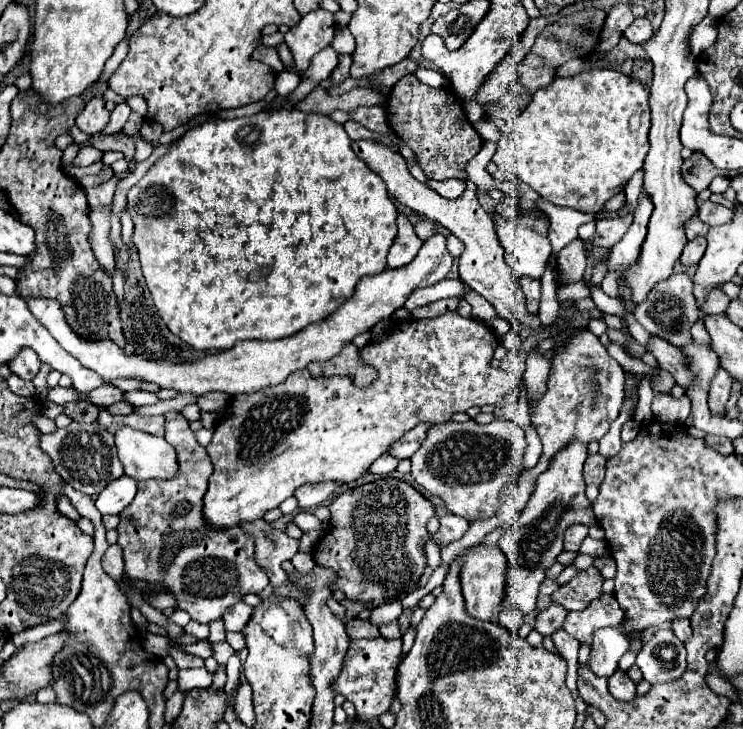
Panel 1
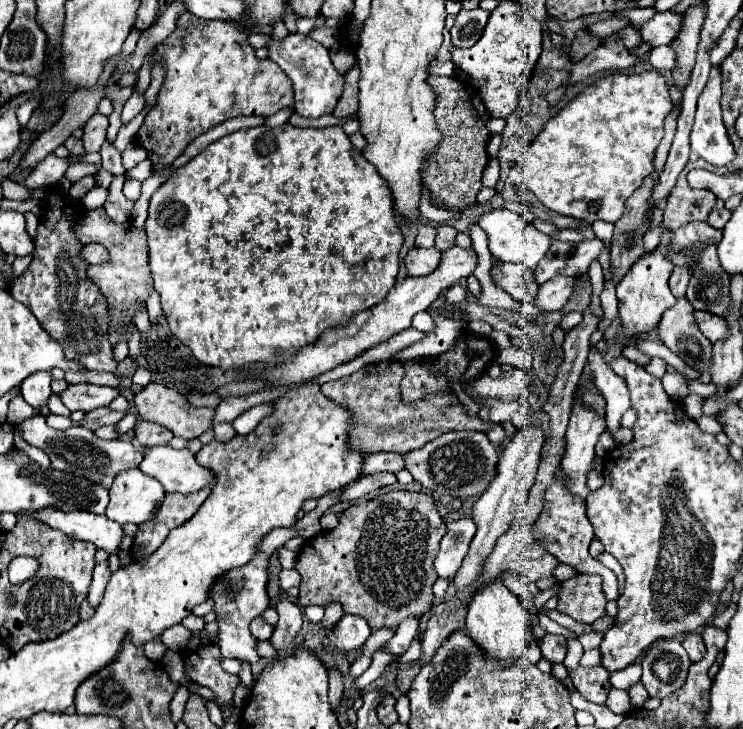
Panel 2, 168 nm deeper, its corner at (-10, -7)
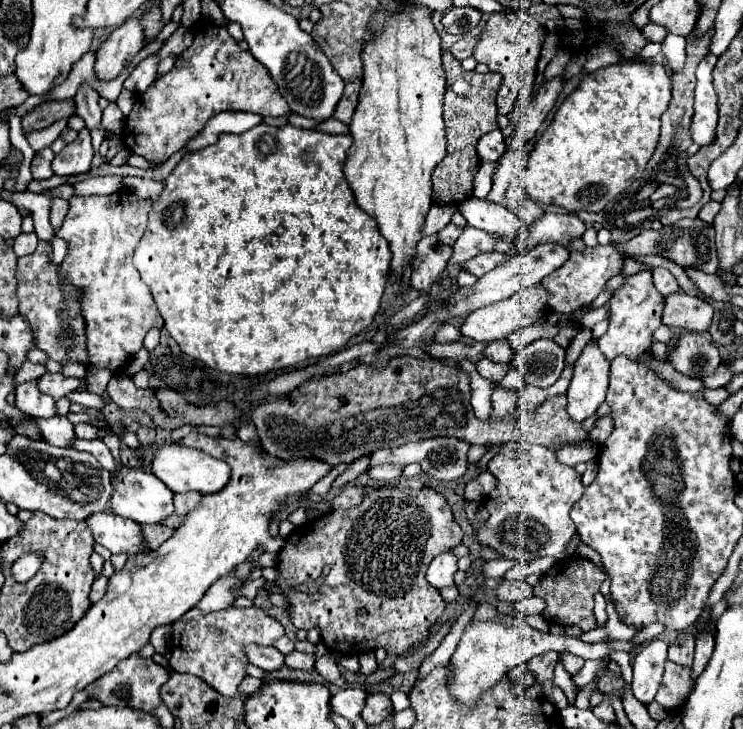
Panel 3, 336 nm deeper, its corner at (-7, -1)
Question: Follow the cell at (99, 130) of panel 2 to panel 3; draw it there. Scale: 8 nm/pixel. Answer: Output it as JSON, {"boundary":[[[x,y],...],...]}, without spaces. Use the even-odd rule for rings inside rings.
{"boundary":[[[82,128],[78,132],[78,138],[64,146],[60,154],[56,154],[52,162],[54,174],[82,174],[90,170],[94,150],[92,150],[92,138],[90,130]]]}

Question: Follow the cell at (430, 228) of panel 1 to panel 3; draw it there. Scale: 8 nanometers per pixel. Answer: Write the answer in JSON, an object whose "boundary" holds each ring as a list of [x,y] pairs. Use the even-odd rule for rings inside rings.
{"boundary":[[[448,224],[448,226],[444,226],[444,228],[438,232],[438,240],[440,240],[442,244],[446,244],[446,246],[452,246],[452,244],[456,242],[456,238],[460,236],[460,232],[462,232],[462,228],[458,228],[458,226],[454,226],[454,224]]]}

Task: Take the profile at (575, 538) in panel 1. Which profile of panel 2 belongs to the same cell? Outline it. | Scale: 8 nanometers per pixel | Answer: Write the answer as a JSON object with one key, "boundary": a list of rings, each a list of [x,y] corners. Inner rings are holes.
{"boundary":[[[557,468],[557,472],[555,472],[555,482],[545,490],[543,510],[533,526],[533,542],[547,548],[547,554],[553,554],[559,562],[569,564],[577,572],[603,576],[605,598],[615,600],[617,598],[615,574],[609,572],[601,562],[597,562],[589,556],[589,544],[593,540],[593,530],[591,530],[591,524],[587,522],[587,516],[585,516],[585,500],[581,496],[571,496],[571,492],[567,492],[567,486],[563,484],[563,480],[559,480],[559,476],[563,476],[561,468]]]}

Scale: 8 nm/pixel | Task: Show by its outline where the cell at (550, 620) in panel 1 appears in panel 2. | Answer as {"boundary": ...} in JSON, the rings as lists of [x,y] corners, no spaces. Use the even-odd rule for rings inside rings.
{"boundary":[[[547,634],[547,636],[541,640],[539,648],[541,648],[541,654],[543,654],[547,660],[551,660],[551,666],[563,662],[563,656],[565,656],[565,652],[567,652],[563,636],[555,636],[555,634]]]}

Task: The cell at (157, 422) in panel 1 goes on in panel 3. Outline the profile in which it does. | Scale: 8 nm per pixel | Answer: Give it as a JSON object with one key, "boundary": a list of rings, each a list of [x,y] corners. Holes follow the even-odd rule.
{"boundary":[[[140,426],[138,432],[136,432],[138,440],[142,446],[150,446],[154,444],[154,436],[156,436],[156,428],[148,428],[148,426]]]}

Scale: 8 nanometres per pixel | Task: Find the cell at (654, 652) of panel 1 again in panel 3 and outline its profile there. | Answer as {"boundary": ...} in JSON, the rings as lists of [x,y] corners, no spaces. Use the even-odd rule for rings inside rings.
{"boundary":[[[652,640],[644,644],[640,648],[640,654],[636,654],[632,694],[642,704],[648,704],[654,700],[662,684],[666,662],[668,662],[668,644],[662,640]]]}

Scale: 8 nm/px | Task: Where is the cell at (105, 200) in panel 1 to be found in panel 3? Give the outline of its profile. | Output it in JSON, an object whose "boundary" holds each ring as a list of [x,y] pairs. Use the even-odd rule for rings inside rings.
{"boundary":[[[82,84],[78,88],[78,94],[74,96],[74,100],[76,100],[76,114],[80,118],[84,118],[88,130],[96,130],[102,124],[102,110],[98,106],[98,98],[100,98],[98,92],[94,92],[86,84]]]}

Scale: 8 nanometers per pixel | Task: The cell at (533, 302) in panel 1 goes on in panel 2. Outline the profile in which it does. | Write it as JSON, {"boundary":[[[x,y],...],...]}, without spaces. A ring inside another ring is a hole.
{"boundary":[[[501,262],[499,268],[501,268],[499,276],[491,276],[491,280],[497,288],[505,290],[507,294],[517,298],[519,302],[527,302],[527,300],[535,298],[539,286],[535,284],[533,278],[529,278],[527,270],[521,264]]]}

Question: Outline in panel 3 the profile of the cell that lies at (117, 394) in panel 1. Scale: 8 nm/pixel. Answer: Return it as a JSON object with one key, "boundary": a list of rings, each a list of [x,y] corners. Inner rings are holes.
{"boundary":[[[44,374],[38,378],[40,392],[52,396],[54,400],[66,398],[72,392],[82,392],[88,390],[88,382],[84,378],[68,378],[64,374]]]}

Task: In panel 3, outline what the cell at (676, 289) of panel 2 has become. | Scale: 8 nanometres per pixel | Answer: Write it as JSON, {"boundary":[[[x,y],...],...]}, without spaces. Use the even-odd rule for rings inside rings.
{"boundary":[[[654,268],[652,274],[654,274],[654,286],[658,288],[660,294],[670,296],[670,294],[676,294],[678,292],[678,282],[670,274],[670,270],[666,270],[666,268]]]}

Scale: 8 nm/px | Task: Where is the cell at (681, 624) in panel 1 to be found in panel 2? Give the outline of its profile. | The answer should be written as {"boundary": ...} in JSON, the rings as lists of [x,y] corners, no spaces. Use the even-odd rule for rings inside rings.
{"boundary":[[[687,634],[683,638],[683,648],[691,662],[699,662],[705,656],[705,644],[703,644],[701,634]]]}

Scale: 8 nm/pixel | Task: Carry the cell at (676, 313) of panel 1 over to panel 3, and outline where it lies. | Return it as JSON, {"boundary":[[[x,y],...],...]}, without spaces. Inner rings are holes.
{"boundary":[[[684,332],[680,334],[672,350],[672,366],[692,378],[704,378],[716,372],[722,364],[718,348],[704,334]]]}

